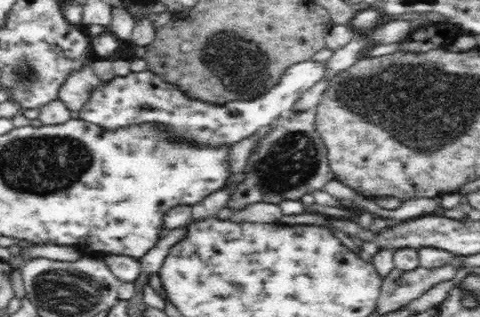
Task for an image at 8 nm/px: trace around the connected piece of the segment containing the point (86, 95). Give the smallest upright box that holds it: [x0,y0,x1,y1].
[59,68,101,111]

